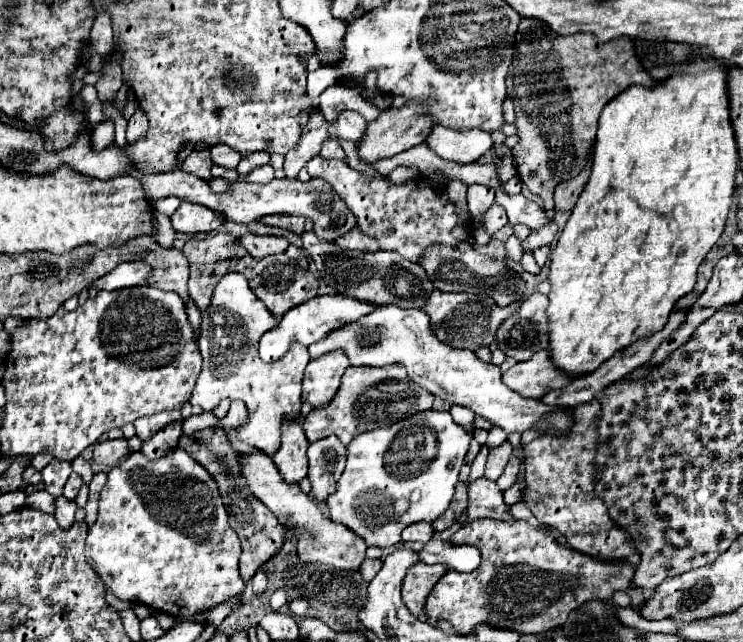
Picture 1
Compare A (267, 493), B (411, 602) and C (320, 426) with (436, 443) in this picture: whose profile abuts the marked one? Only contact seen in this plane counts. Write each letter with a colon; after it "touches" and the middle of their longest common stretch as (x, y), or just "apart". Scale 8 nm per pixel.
A: touches (350, 530)
B: apart
C: touches (390, 424)

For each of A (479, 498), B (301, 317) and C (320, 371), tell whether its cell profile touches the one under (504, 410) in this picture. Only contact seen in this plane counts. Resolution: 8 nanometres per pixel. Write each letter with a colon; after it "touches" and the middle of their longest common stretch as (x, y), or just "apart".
A: apart
B: touches (342, 326)
C: touches (334, 350)

